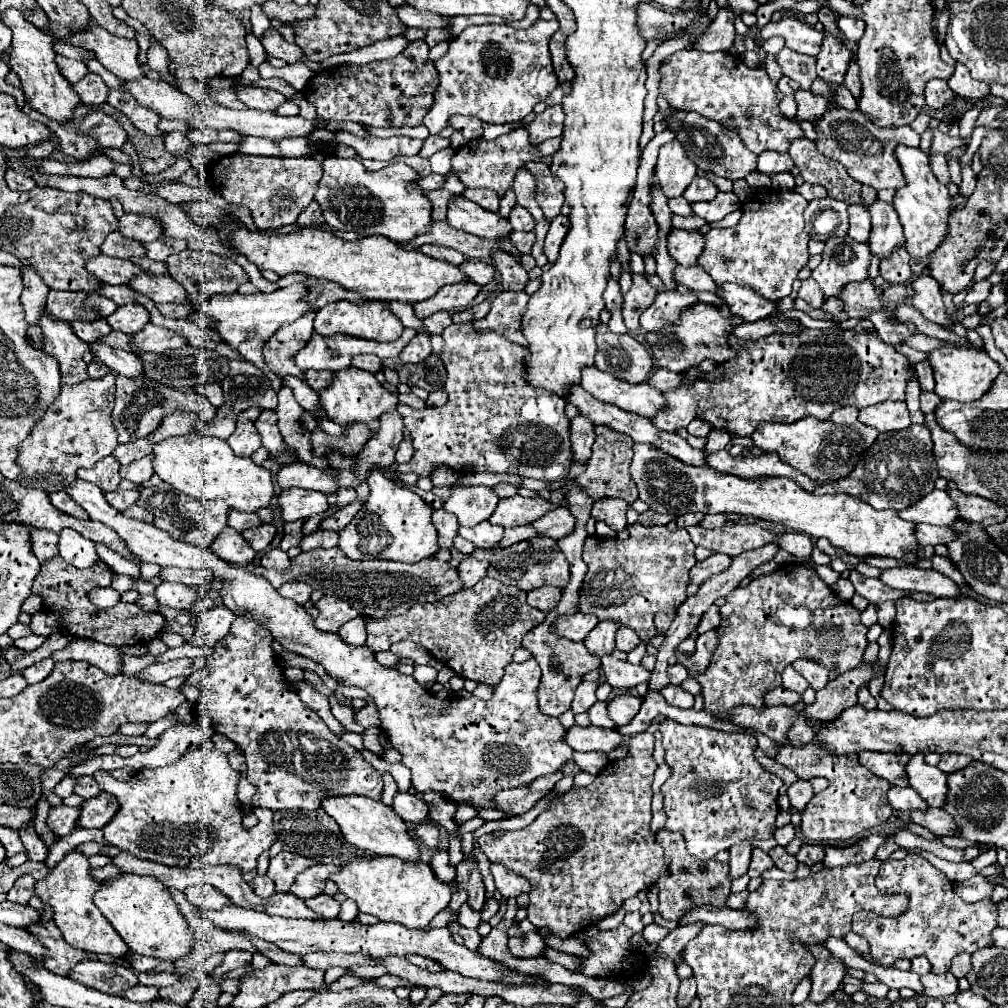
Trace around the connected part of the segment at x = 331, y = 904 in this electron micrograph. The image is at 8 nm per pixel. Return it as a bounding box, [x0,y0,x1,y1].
[304,894,340,918]

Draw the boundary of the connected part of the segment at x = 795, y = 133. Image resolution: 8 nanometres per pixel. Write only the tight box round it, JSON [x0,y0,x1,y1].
[658,48,804,154]

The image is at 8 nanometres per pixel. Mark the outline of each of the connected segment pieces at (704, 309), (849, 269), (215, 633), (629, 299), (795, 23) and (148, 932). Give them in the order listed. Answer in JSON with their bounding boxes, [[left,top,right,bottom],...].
[[646,302,742,372],[812,236,870,298],[192,606,236,646],[624,274,656,330],[754,16,824,56],[94,872,194,962]]

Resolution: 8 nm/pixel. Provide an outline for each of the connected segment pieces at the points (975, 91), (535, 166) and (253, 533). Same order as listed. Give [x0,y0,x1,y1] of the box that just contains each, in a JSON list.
[[948,64,990,100],[522,162,564,222],[242,524,276,552]]

